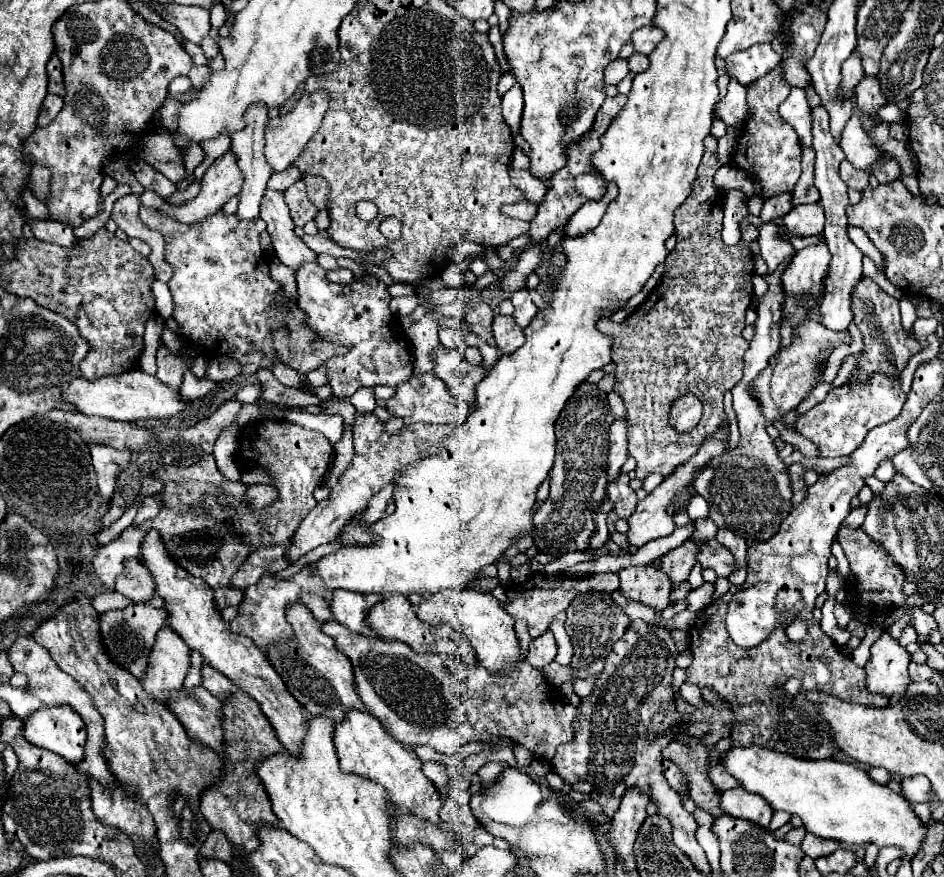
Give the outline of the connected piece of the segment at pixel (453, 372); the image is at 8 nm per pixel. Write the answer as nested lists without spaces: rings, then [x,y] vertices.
[[[442,345],[434,351],[434,361],[434,373],[448,385],[450,393],[474,407],[474,387],[480,383],[480,379],[484,379],[484,367],[470,365],[456,349],[444,349]]]

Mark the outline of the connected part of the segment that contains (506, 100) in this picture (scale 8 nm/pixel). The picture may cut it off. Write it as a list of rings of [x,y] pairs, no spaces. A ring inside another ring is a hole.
[[[516,83],[510,91],[504,93],[502,97],[502,117],[504,121],[508,123],[510,131],[514,135],[518,135],[520,131],[520,115],[522,115],[522,109],[524,109],[524,99],[522,99],[522,89],[520,85]]]

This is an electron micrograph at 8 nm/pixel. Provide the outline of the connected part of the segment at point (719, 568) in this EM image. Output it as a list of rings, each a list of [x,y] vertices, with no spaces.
[[[710,539],[700,545],[700,553],[696,557],[704,567],[710,567],[718,573],[718,577],[728,577],[734,571],[734,557],[732,553],[722,547],[716,539]]]

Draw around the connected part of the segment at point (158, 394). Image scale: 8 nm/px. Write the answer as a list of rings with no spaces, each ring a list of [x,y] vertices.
[[[140,369],[126,371],[124,375],[112,375],[96,381],[74,379],[68,389],[62,393],[62,401],[76,407],[76,411],[84,415],[100,415],[108,419],[124,419],[124,421],[146,421],[146,419],[166,419],[170,415],[180,413],[186,407],[186,401],[172,387],[166,387],[158,377],[148,375]]]

